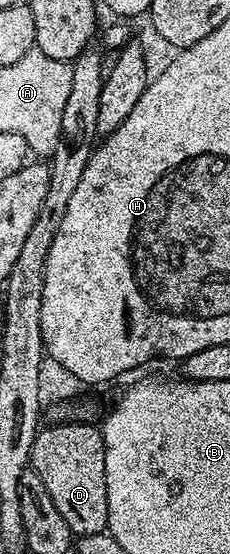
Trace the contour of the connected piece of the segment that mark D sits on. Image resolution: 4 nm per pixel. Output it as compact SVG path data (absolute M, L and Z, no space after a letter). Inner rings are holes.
M55 422L50 426L52 428L40 427L39 432L35 435L30 467L34 468L41 482L45 482L45 490L49 490L49 495L57 505L61 518L69 522L71 533L76 537L81 537L106 532L109 502L105 494L105 478L109 475L109 461L105 454L102 431L96 425L94 428L91 422Z

